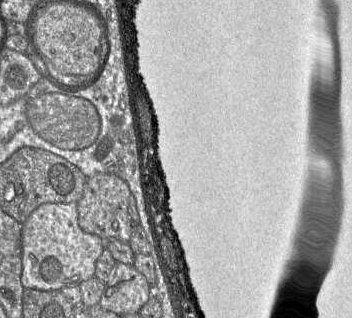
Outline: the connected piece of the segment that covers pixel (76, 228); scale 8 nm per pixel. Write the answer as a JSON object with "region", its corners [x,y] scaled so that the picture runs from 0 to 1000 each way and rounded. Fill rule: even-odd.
{"region":[[[128,638],[114,645],[63,704],[63,865],[71,909],[170,915],[188,903],[222,899],[270,871],[273,824],[298,786],[298,758],[241,733],[222,701],[219,638]]]}

